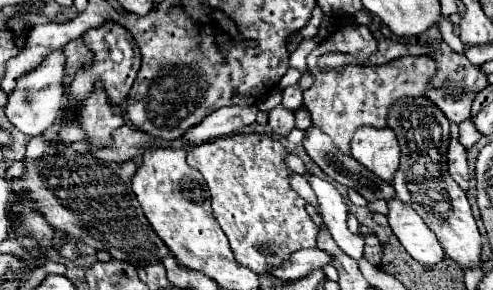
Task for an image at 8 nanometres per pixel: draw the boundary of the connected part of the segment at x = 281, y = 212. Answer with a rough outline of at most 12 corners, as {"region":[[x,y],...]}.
{"region":[[267,134],[193,146],[235,260],[257,274],[315,248]]}

